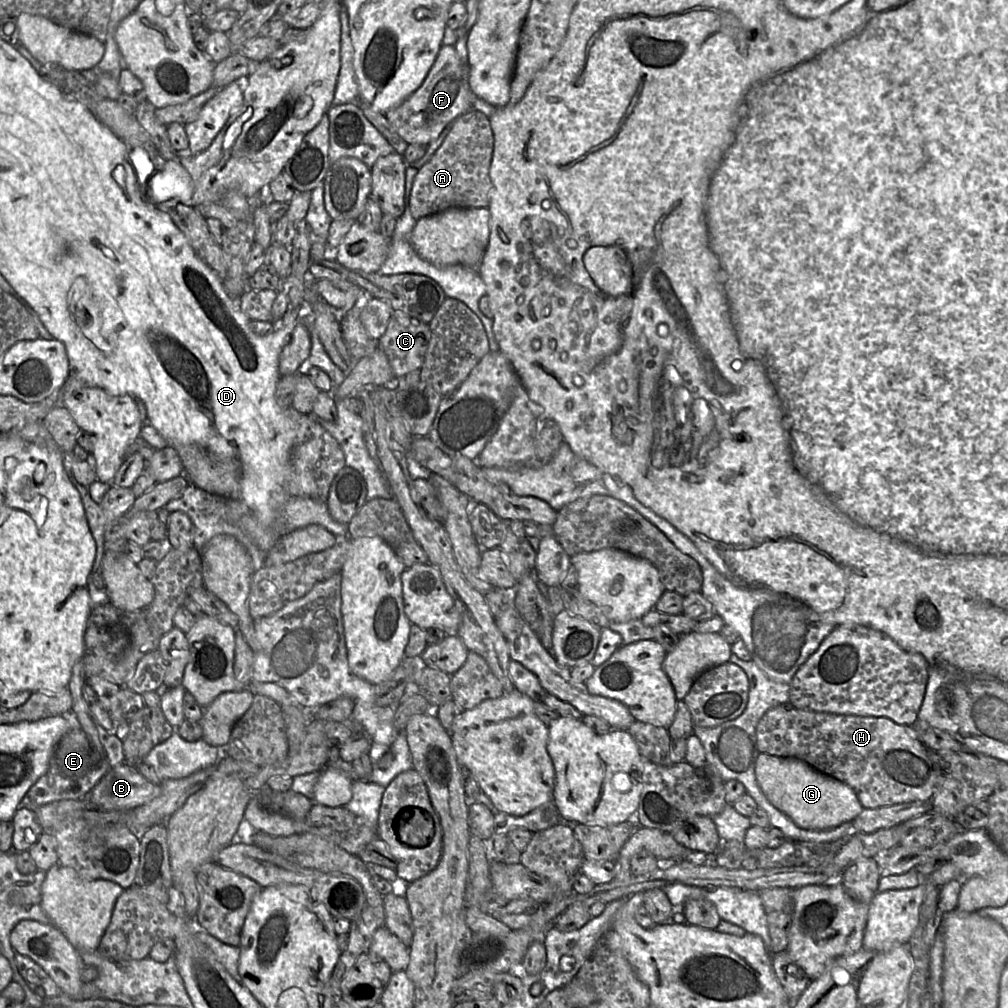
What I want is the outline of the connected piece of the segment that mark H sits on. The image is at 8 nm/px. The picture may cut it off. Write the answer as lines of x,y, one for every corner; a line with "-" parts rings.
788,702
769,709
761,717
756,726
756,741
760,753
801,759
814,769
845,783
854,790
863,808
930,801
945,774
936,752
920,740
912,726
900,725
885,717
805,711

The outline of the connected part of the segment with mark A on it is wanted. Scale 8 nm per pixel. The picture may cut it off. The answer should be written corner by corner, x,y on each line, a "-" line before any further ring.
471,109
456,118
440,147
413,180
409,202
413,218
417,221
453,207
488,208
493,145
490,121
482,112

